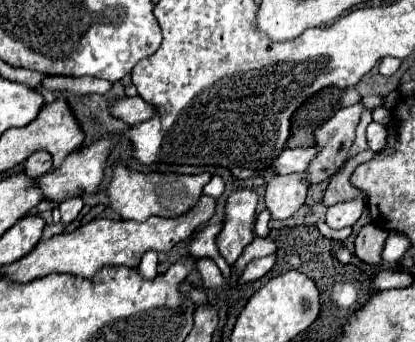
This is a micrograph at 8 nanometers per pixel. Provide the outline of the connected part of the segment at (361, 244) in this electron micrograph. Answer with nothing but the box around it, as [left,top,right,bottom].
[355,224,389,266]

